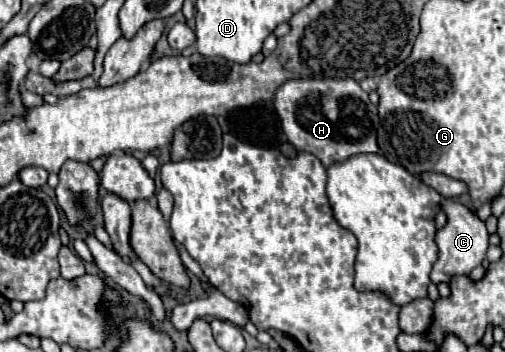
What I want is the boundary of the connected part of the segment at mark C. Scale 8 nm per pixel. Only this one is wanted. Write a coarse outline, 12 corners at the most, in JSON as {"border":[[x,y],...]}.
{"border":[[446,198],[430,280],[470,274],[486,256],[484,222]]}

